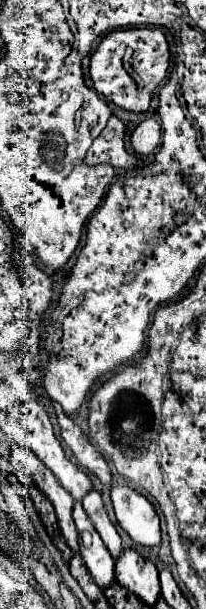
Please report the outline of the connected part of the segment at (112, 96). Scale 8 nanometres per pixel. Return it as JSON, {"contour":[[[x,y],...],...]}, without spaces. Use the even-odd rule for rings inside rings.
{"contour":[[[127,28],[127,30],[109,32],[103,38],[99,48],[91,56],[89,74],[93,80],[93,88],[99,94],[103,94],[107,100],[111,100],[113,104],[117,104],[125,110],[145,112],[149,108],[155,88],[167,76],[169,62],[171,62],[171,52],[169,52],[167,36],[161,28]],[[127,48],[133,48],[129,68],[123,62]]]}

